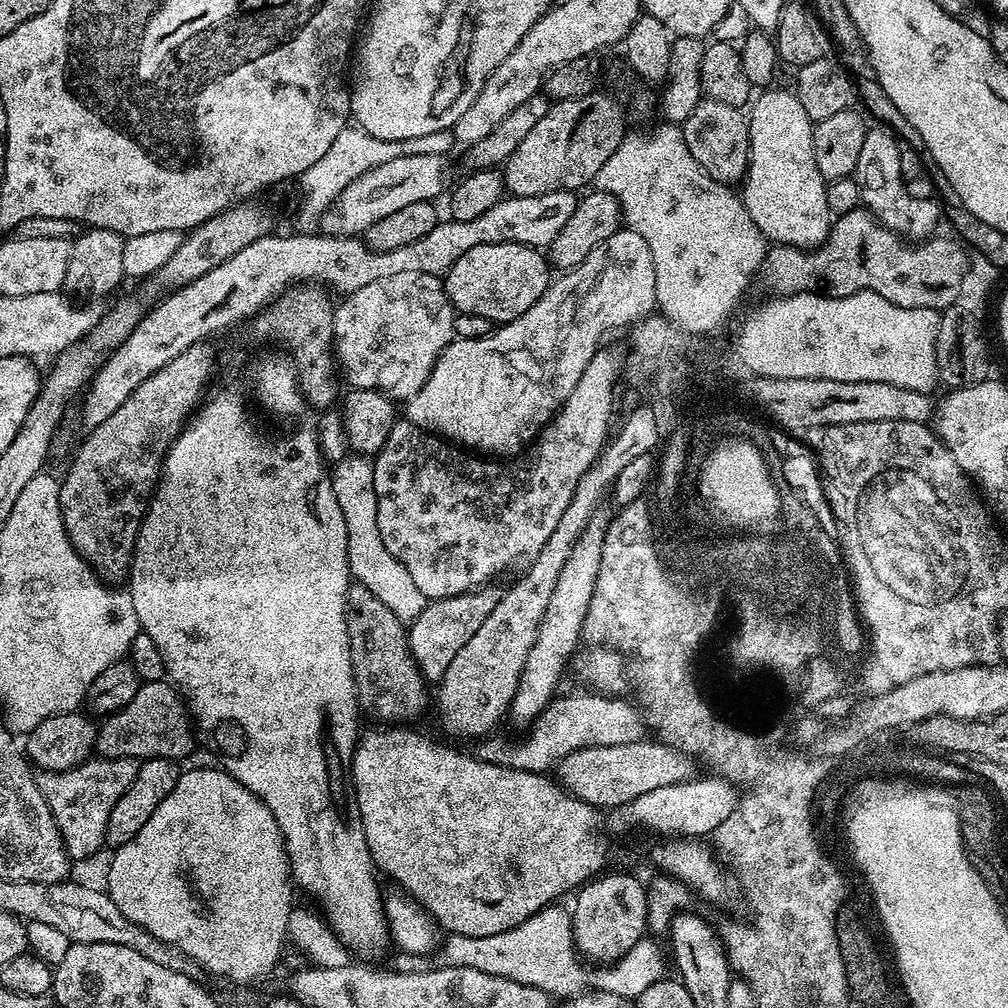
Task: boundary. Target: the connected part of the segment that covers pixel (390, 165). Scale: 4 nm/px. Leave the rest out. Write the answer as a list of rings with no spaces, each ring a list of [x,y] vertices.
[[[439,152],[430,154],[406,154],[402,158],[390,158],[382,166],[374,166],[366,174],[354,178],[340,197],[323,212],[318,221],[318,228],[326,236],[363,237],[374,222],[395,214],[411,206],[413,202],[435,201],[436,196],[444,192],[444,183],[448,180],[448,164]]]

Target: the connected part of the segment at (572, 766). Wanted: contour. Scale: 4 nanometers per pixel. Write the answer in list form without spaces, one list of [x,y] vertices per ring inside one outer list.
[[[650,738],[639,740],[636,743],[622,743],[617,746],[590,746],[576,750],[560,760],[556,767],[556,778],[561,787],[567,789],[572,796],[578,797],[588,805],[597,808],[623,807],[633,802],[636,797],[646,794],[655,788],[668,786],[687,780],[691,777],[693,761],[680,749],[661,741],[652,742]]]

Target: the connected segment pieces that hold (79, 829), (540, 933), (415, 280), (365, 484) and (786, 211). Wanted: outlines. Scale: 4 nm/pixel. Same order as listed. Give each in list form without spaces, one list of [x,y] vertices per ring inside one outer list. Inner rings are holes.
[[[89,758],[70,770],[35,773],[38,790],[50,806],[50,814],[60,831],[64,848],[73,861],[92,856],[105,847],[106,822],[110,822],[110,810],[114,802],[130,790],[130,782],[138,774],[140,764],[130,758]]]
[[[549,906],[538,910],[526,922],[506,930],[502,934],[490,934],[486,938],[470,938],[469,936],[449,935],[448,941],[439,949],[441,961],[450,966],[470,966],[474,970],[486,970],[486,974],[498,974],[502,978],[514,978],[514,982],[526,982],[526,986],[538,986],[538,990],[546,990],[554,998],[567,998],[576,996],[577,993],[589,989],[598,992],[613,992],[619,996],[635,998],[646,990],[655,980],[665,975],[664,960],[656,948],[652,938],[639,940],[637,944],[620,960],[613,960],[610,967],[592,966],[592,969],[584,968],[585,961],[576,951],[576,943],[572,937],[572,913],[566,907]]]
[[[406,270],[406,274],[393,274],[391,278],[378,278],[362,290],[354,290],[335,305],[333,338],[334,356],[338,361],[339,371],[349,380],[353,389],[371,388],[383,392],[396,402],[407,402],[422,386],[436,365],[436,359],[444,353],[444,347],[452,343],[456,336],[454,322],[457,311],[452,307],[450,298],[444,289],[444,281],[434,274],[422,274]]]
[[[347,454],[330,468],[334,494],[342,514],[346,518],[346,538],[348,539],[348,571],[357,584],[366,586],[376,597],[390,606],[400,620],[411,622],[422,614],[426,598],[418,590],[414,578],[406,571],[406,566],[398,562],[386,550],[382,543],[382,534],[378,534],[378,494],[374,494],[374,466],[367,455]]]
[[[764,90],[759,93],[760,96],[751,101],[750,109],[747,113],[748,118],[748,172],[745,174],[742,181],[742,199],[744,208],[750,214],[750,218],[754,222],[754,226],[758,228],[761,234],[764,235],[765,241],[771,242],[776,246],[787,246],[789,248],[798,248],[801,250],[811,250],[817,248],[822,241],[828,237],[828,232],[832,229],[834,217],[828,203],[826,202],[826,190],[828,184],[820,176],[818,164],[814,162],[814,142],[812,141],[812,130],[814,121],[806,114],[806,110],[802,110],[802,104],[798,102],[795,91],[788,90],[788,92],[768,92],[772,90]]]

